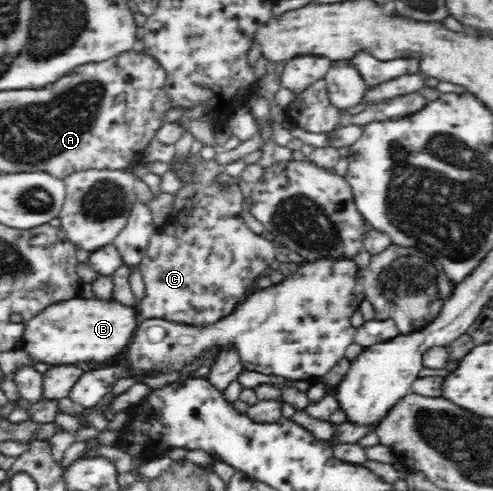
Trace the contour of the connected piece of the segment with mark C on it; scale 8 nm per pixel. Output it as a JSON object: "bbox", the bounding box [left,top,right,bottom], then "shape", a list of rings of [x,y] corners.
{"bbox":[139,157,275,329],"shape":[[[197,157],[194,182],[182,178],[184,187],[175,195],[173,211],[175,220],[166,220],[150,238],[146,256],[139,266],[145,282],[146,295],[139,300],[139,314],[145,317],[161,318],[171,323],[205,329],[221,323],[223,318],[235,310],[235,304],[243,298],[248,286],[275,260],[275,246],[270,237],[257,235],[247,227],[241,211],[245,199],[239,185],[221,186],[214,182],[215,176],[223,172],[223,166],[215,160],[203,161]]]}

